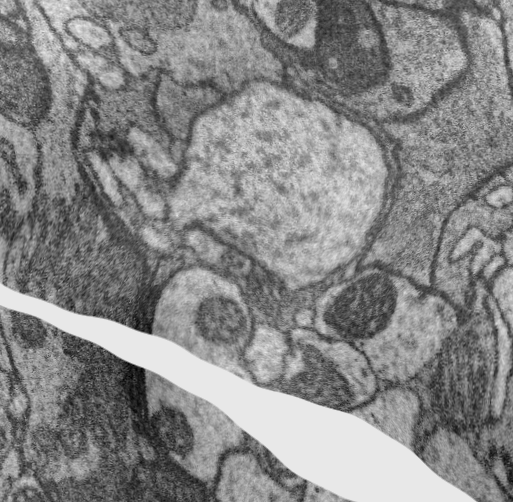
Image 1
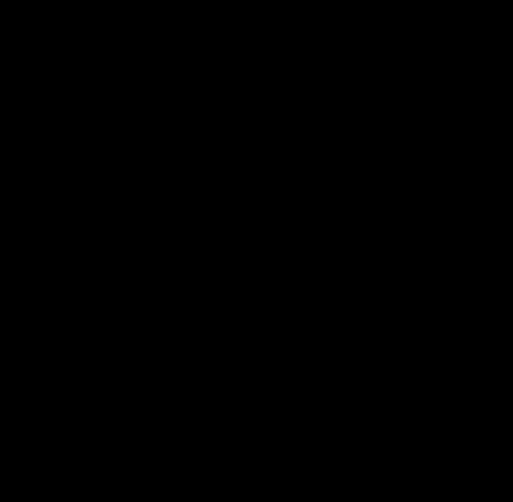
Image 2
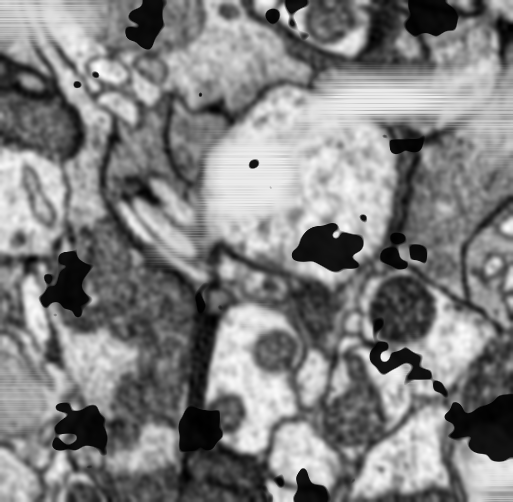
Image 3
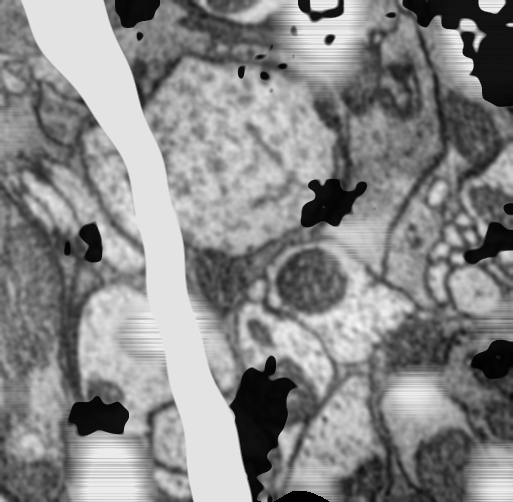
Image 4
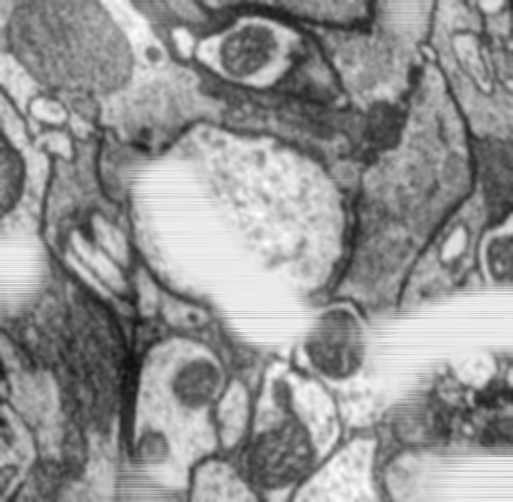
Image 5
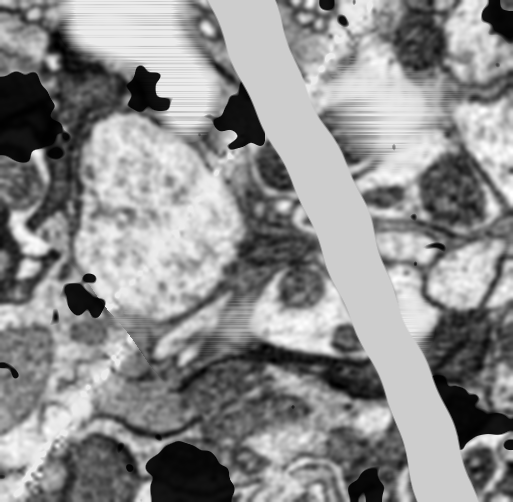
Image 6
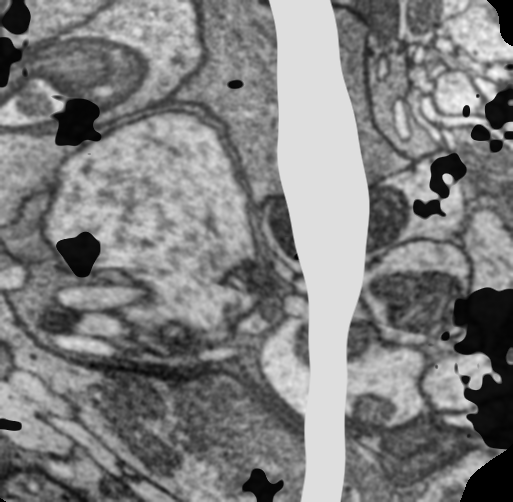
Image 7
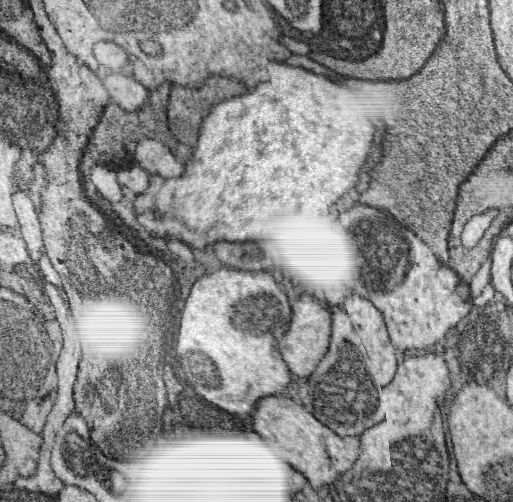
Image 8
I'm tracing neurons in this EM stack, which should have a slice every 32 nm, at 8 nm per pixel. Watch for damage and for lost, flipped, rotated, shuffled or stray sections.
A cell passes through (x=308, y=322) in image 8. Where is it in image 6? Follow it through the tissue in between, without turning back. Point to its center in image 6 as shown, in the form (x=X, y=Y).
(x=415, y=247)

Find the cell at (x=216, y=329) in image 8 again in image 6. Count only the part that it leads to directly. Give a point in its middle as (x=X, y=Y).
(x=319, y=313)

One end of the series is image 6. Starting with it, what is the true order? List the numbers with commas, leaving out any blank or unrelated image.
6, 4, 5, 3, 1, 7, 8

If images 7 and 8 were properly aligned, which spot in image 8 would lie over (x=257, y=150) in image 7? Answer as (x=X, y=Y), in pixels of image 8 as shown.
(x=412, y=171)

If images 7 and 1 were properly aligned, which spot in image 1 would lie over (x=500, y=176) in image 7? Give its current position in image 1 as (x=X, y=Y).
(x=460, y=409)

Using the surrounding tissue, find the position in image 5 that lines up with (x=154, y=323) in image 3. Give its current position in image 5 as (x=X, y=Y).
(x=89, y=367)

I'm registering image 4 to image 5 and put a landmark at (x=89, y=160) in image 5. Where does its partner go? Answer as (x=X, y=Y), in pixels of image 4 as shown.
(x=28, y=111)

